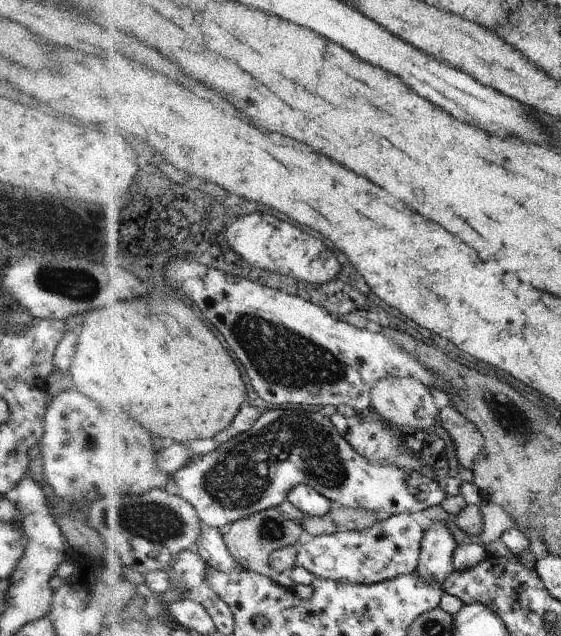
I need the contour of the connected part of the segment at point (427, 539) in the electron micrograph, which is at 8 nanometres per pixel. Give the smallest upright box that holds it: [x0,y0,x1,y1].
[415,521,458,588]

